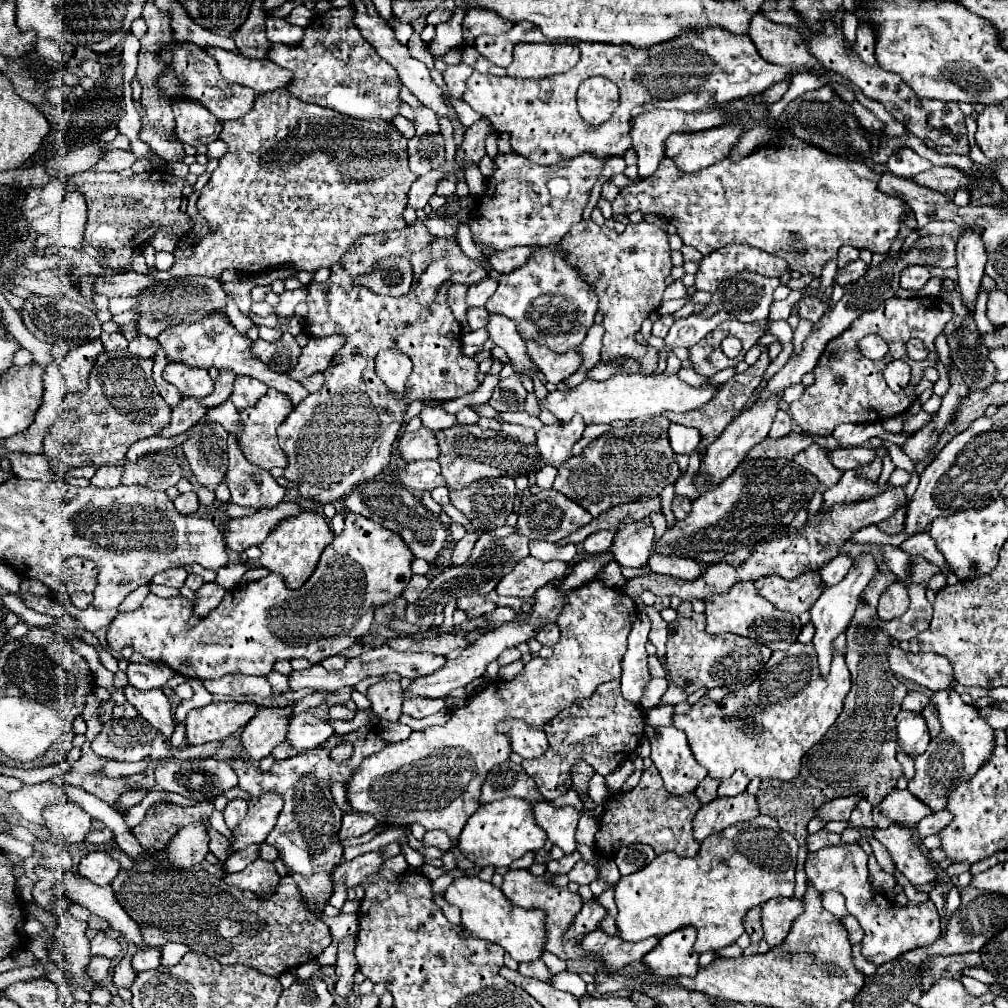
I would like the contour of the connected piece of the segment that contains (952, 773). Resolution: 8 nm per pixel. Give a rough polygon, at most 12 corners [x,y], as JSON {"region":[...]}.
{"region":[[954,689],[908,791],[932,811],[990,757],[994,731]]}

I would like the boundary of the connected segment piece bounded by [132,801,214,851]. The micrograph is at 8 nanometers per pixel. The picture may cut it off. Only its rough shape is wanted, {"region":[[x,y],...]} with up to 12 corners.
{"region":[[212,801],[154,803],[132,833],[162,851],[182,827],[204,819]]}

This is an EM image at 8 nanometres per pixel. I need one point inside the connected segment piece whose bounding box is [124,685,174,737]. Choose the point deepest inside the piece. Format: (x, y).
(153, 704)

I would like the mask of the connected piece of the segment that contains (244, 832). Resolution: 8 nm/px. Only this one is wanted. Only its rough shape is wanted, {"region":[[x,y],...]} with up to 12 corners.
{"region":[[278,793],[248,801],[230,853],[266,841],[282,809]]}

